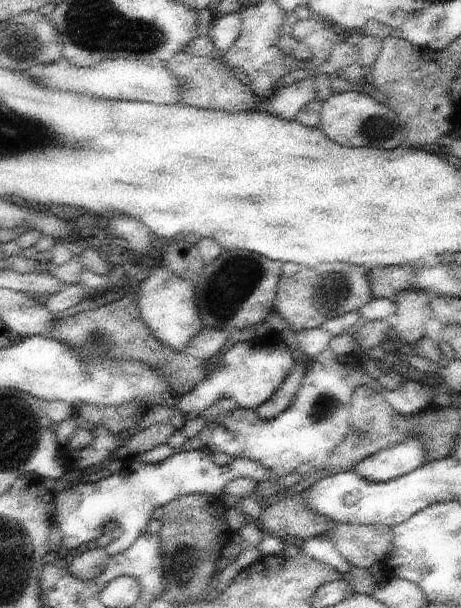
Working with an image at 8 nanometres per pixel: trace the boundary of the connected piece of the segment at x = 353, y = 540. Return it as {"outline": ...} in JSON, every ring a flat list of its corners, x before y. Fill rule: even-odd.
{"outline":[[334,523,331,524,326,538,335,545,345,561,352,566,369,569,377,561,383,562,393,547,393,529,387,525,357,525]]}

